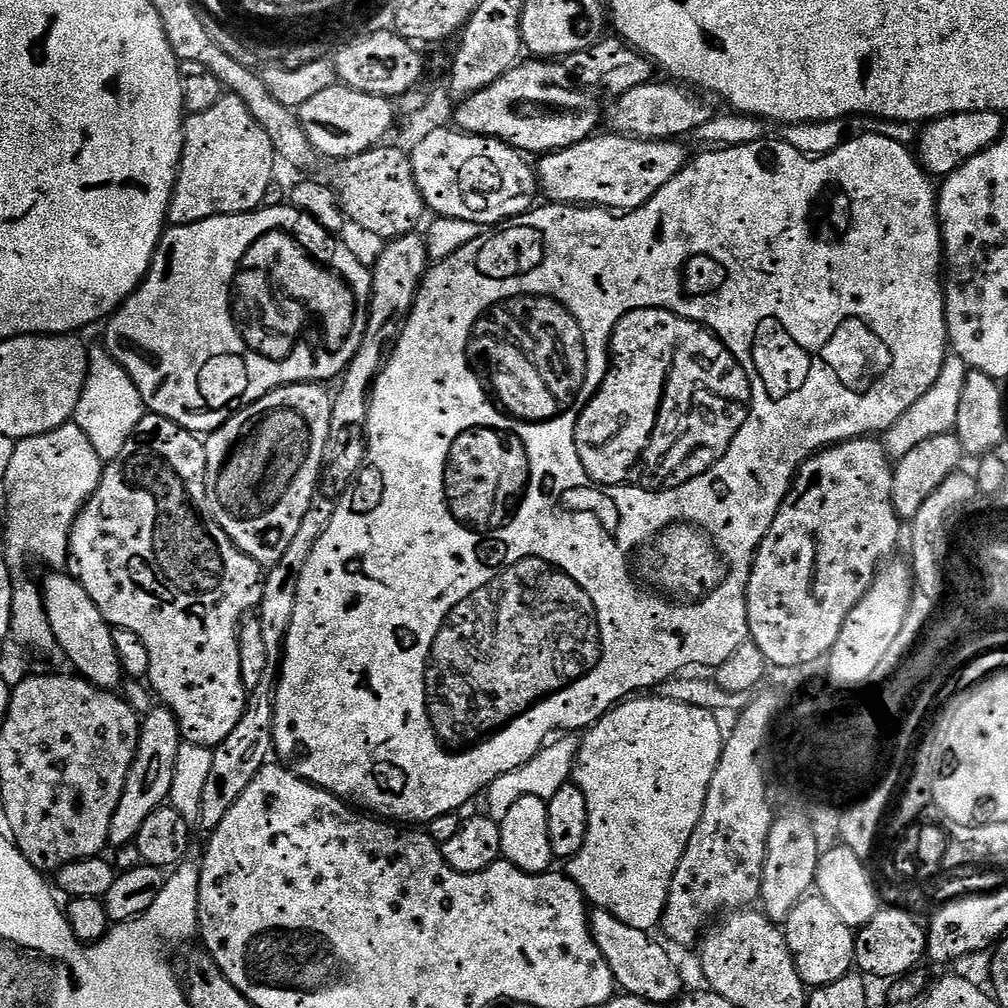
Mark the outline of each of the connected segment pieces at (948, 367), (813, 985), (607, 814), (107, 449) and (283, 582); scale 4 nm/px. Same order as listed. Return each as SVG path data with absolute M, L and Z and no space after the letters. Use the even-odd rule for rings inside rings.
M949 354L944 359L938 382L934 382L934 386L930 386L930 390L926 390L926 394L922 394L922 398L918 398L918 402L914 402L914 406L910 406L910 410L906 410L906 414L902 414L900 420L894 422L894 426L890 426L887 432L883 433L882 443L889 457L899 458L910 454L910 450L914 450L914 446L921 442L938 438L938 434L946 434L955 429L958 422L958 406L962 403L962 390L966 390L969 371L968 363L960 356Z
M809 894L794 906L782 928L790 954L796 963L802 982L809 989L815 990L853 971L856 963L856 932L837 912L830 907L819 894Z
M644 694L639 698L629 698L610 709L597 724L593 724L583 733L580 740L580 752L576 756L574 769L574 782L582 790L582 794L586 794L588 833L582 850L578 850L578 854L574 854L571 860L567 861L566 875L581 888L584 892L584 899L589 905L614 914L614 918L618 918L620 922L626 922L626 926L634 926L634 930L651 933L659 929L664 919L664 911L668 909L668 895L670 886L674 882L674 870L678 870L678 862L682 862L682 854L686 854L686 846L702 818L702 810L706 806L706 794L710 790L714 770L724 752L726 732L725 729L720 729L720 724L716 719L718 719L717 713L706 710L702 706L674 702L662 698L659 694Z
M89 347L88 373L82 398L78 398L74 422L82 434L90 438L90 446L98 450L101 460L107 462L122 454L126 442L136 433L138 422L145 414L144 400L138 386L134 386L132 375L108 353L107 348Z
M318 492L311 500L310 508L293 541L290 542L286 554L265 575L263 600L258 609L258 619L262 626L262 639L265 640L266 669L262 672L258 686L249 691L248 705L242 718L238 720L238 726L217 748L212 749L214 763L210 775L206 777L206 787L202 789L200 803L199 827L205 828L205 833L211 834L222 822L222 818L230 814L230 806L234 806L234 802L242 798L246 786L250 786L250 782L254 782L254 778L258 778L258 774L273 759L276 684L280 680L280 663L283 660L285 637L289 634L297 604L298 584L314 546L330 526L336 505L334 498L332 500L324 495L324 492Z

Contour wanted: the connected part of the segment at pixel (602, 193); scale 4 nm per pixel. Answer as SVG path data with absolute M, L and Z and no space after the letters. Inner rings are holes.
M593 134L569 148L539 157L538 179L549 201L557 204L595 206L609 210L635 210L643 206L690 159L690 152L676 140L638 140L635 136Z

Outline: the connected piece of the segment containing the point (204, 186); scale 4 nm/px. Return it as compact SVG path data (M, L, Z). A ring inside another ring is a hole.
M225 94L215 106L202 114L191 114L184 122L184 153L168 207L169 225L193 224L215 216L237 216L243 212L254 212L265 203L272 188L272 175L276 172L278 157L270 142L270 134L250 114L250 106L242 98Z

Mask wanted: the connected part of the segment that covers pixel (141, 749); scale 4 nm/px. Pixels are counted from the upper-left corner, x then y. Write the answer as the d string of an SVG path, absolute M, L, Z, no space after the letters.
M156 706L148 717L146 715L143 717L136 757L132 769L128 771L124 793L114 810L114 818L110 818L108 842L113 849L131 845L136 839L138 830L142 830L146 818L150 818L150 814L154 814L154 810L168 800L170 786L174 782L174 764L181 743L180 723L169 708Z

